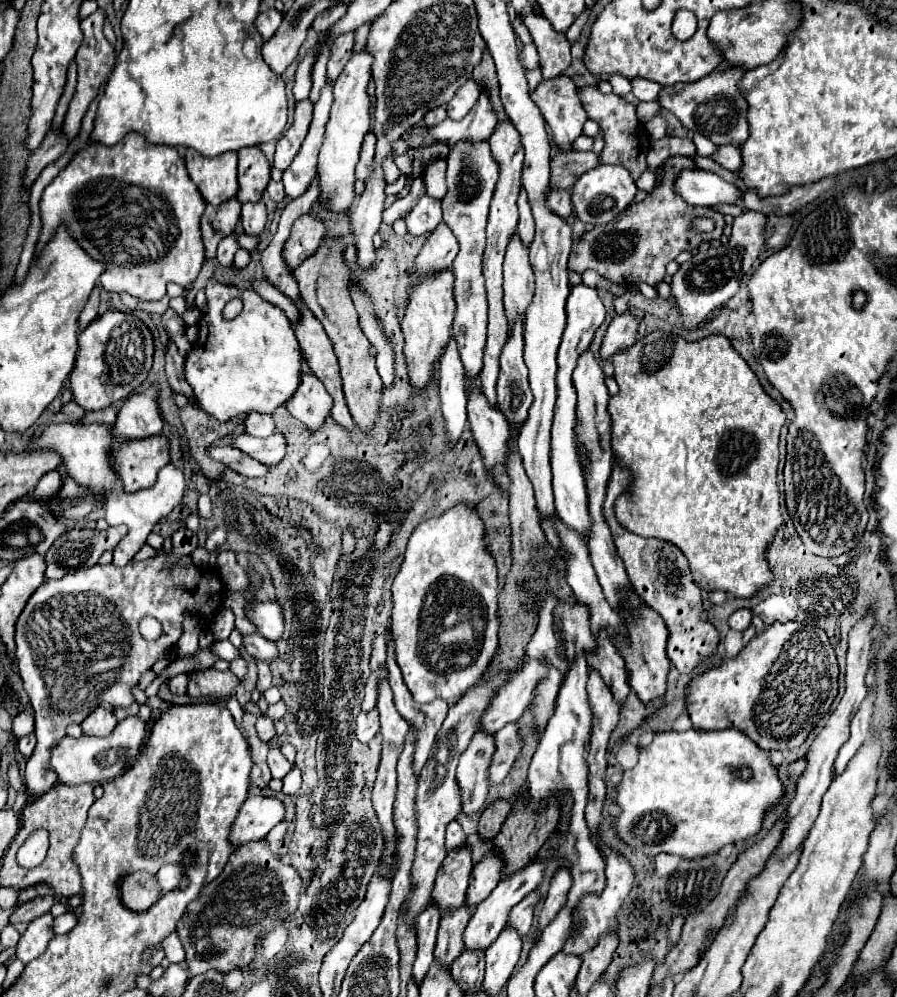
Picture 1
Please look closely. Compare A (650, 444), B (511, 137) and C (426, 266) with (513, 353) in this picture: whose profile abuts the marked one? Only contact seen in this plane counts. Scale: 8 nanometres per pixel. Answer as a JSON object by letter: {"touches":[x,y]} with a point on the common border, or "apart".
{"A":"apart","B":{"touches":[499,366]},"C":"apart"}

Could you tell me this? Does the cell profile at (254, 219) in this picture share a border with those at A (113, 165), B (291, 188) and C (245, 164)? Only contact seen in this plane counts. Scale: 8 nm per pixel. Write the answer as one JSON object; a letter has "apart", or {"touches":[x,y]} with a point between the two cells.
{"A":"apart","B":"apart","C":{"touches":[251,201]}}

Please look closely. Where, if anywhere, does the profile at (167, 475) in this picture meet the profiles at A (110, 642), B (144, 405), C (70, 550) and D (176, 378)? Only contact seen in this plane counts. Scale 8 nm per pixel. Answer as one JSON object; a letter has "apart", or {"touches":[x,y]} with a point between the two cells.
{"A":{"touches":[121,566]},"B":{"touches":[115,432]},"C":{"touches":[123,534]},"D":"apart"}

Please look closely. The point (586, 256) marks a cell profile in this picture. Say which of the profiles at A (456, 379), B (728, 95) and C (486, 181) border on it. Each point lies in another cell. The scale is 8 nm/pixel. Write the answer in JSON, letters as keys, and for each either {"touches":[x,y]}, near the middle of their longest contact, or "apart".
{"A":"apart","B":"apart","C":"apart"}

